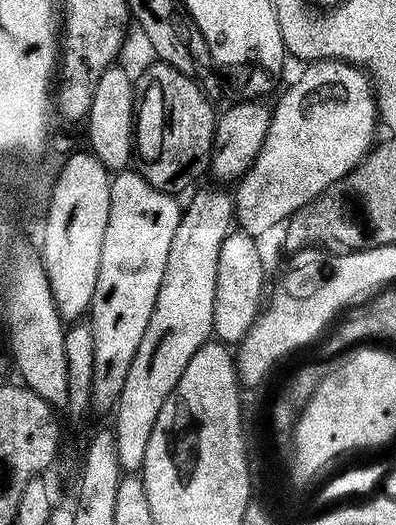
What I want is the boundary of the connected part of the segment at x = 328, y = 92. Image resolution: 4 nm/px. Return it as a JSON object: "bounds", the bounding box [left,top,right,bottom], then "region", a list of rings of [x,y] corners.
{"bounds":[234,61,378,236],"region":[[[316,61],[305,65],[302,70],[304,71],[301,72],[300,79],[277,100],[276,106],[271,107],[272,122],[268,126],[264,143],[258,152],[258,156],[252,161],[250,169],[244,173],[243,178],[239,179],[237,186],[240,187],[234,190],[234,222],[246,234],[257,236],[269,227],[273,227],[278,221],[288,221],[295,211],[302,208],[308,201],[314,200],[316,196],[330,188],[331,185],[337,184],[347,177],[374,145],[376,126],[378,127],[378,113],[373,94],[373,83],[370,81],[369,75],[359,66],[340,61]]]}

